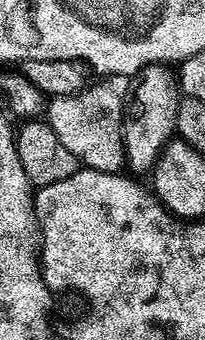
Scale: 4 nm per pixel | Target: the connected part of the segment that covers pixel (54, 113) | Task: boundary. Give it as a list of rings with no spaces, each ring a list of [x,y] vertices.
[[[88,84],[78,93],[55,95],[46,102],[45,120],[57,131],[57,139],[77,155],[80,166],[118,173],[124,168],[123,107],[125,101],[111,85]]]

